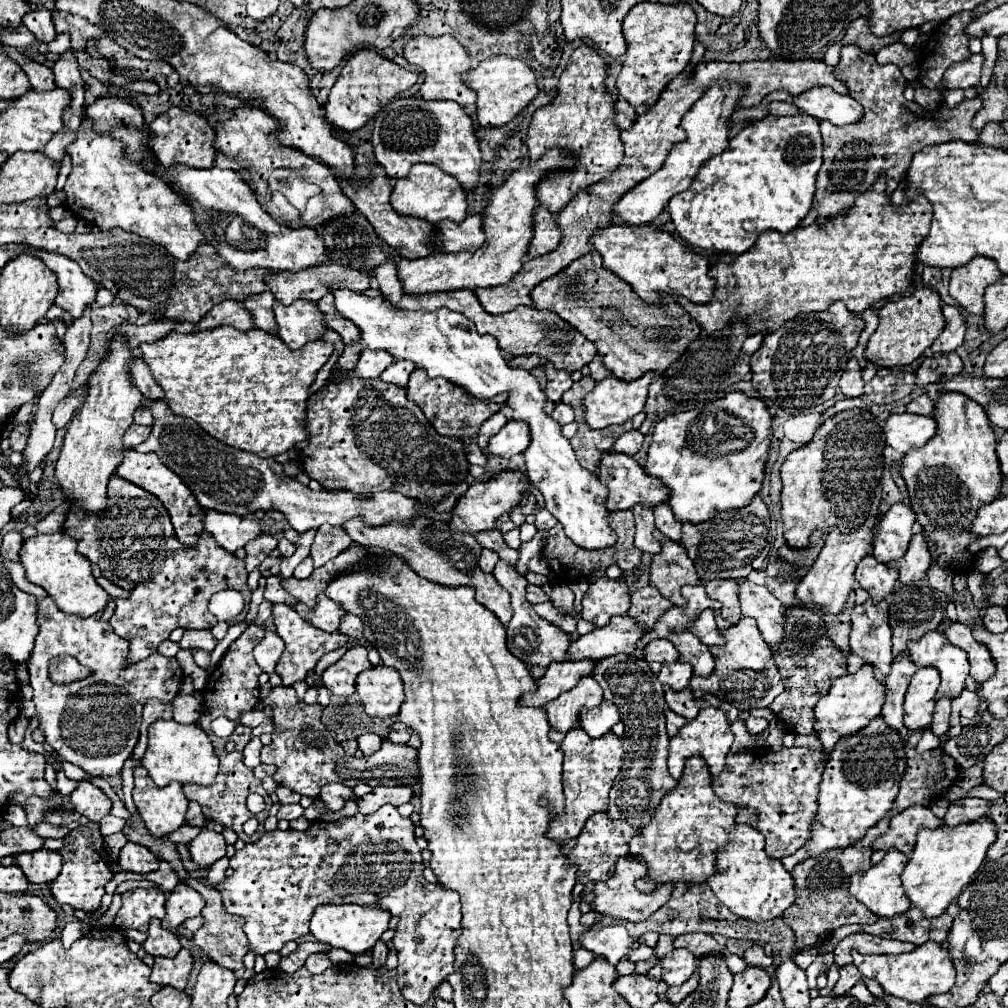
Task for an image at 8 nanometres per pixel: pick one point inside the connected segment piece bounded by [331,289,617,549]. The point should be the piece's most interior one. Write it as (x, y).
(444, 343)

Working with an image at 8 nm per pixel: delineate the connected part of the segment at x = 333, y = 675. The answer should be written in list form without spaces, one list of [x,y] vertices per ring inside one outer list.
[[[361,645],[349,647],[349,651],[331,667],[327,667],[321,675],[323,687],[327,687],[333,695],[353,695],[355,693],[355,679],[361,671],[373,667],[367,659],[367,649]]]

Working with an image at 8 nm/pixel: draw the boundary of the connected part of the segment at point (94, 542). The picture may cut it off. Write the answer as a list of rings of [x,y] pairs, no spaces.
[[[117,475],[111,477],[109,493],[107,493],[107,507],[103,511],[87,513],[87,511],[83,511],[83,507],[79,507],[79,503],[73,503],[67,513],[67,519],[63,523],[63,531],[77,541],[77,551],[81,555],[85,555],[91,563],[99,565],[103,577],[107,577],[113,585],[129,591],[127,599],[113,599],[115,613],[109,619],[115,633],[119,637],[127,639],[131,645],[131,651],[127,657],[129,665],[155,653],[159,643],[163,643],[169,637],[169,633],[177,627],[181,627],[181,629],[213,629],[217,625],[217,617],[209,613],[207,605],[209,605],[211,595],[217,591],[237,589],[247,599],[245,609],[239,613],[239,617],[231,619],[229,623],[243,621],[249,611],[251,589],[247,585],[247,569],[245,569],[243,559],[237,559],[233,553],[223,551],[223,547],[219,547],[215,543],[215,539],[211,539],[211,533],[203,533],[195,547],[185,547],[175,537],[169,513],[163,507],[163,503],[127,479],[121,479]]]

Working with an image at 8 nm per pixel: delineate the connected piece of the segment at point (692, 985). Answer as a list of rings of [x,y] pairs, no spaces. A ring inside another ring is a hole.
[[[695,973],[687,983],[683,983],[683,985],[679,985],[679,987],[669,987],[667,989],[667,999],[671,1001],[671,1003],[675,1003],[675,1005],[679,1005],[689,993],[693,993],[695,989],[697,989],[697,985],[699,985],[699,975]]]

